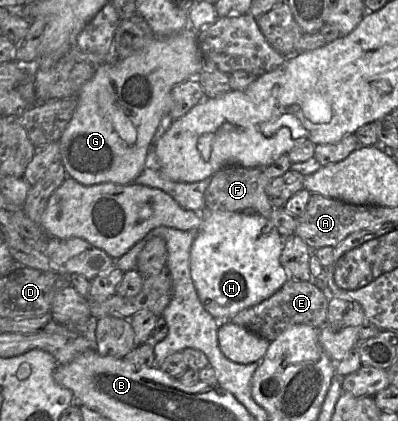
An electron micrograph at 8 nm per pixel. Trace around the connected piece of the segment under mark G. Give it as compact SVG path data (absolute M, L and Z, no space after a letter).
M189 20L181 32L169 37L156 37L148 46L133 55L118 59L114 64L101 65L77 93L74 115L57 141L62 165L68 177L85 186L133 183L146 168L146 159L153 148L154 135L163 118L169 114L172 88L189 79L198 80L202 70L203 60L197 43L197 31Z

